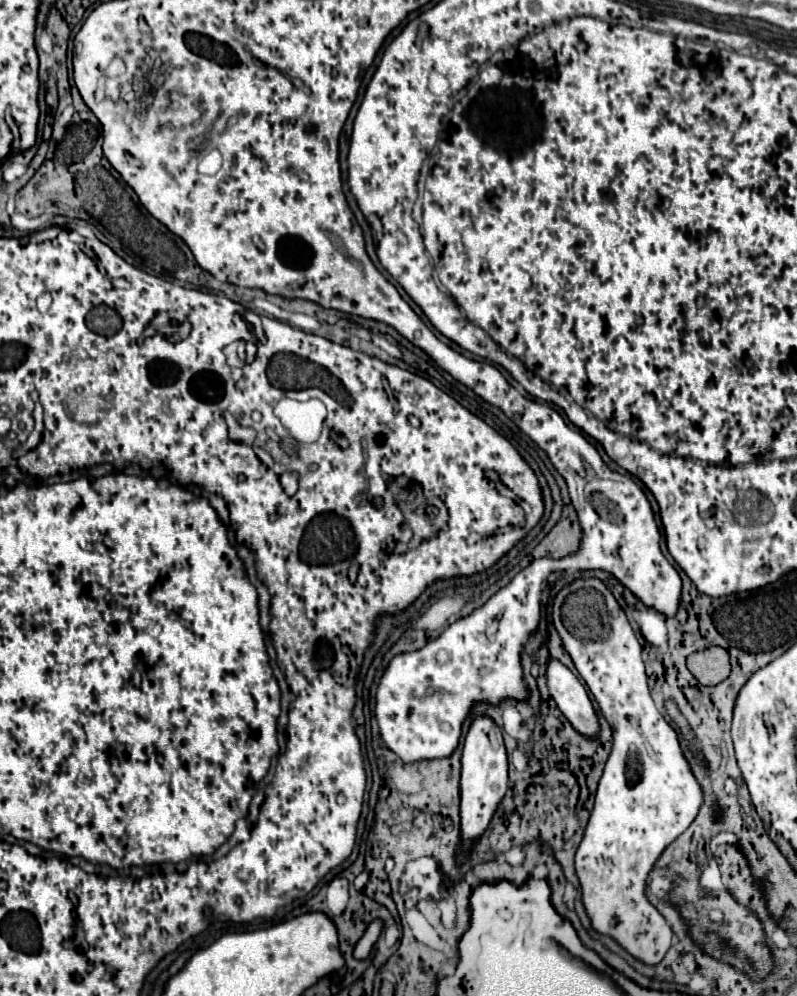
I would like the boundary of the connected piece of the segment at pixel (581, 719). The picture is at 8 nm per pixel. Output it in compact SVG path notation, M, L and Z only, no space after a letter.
M558 660L548 664L546 680L552 698L556 700L566 720L574 726L574 730L584 738L596 740L596 736L600 736L600 724L592 700L588 698L586 686Z

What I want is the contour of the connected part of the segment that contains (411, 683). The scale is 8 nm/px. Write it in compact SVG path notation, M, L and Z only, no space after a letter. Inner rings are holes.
M534 560L528 568L524 568L520 574L516 574L514 580L512 580L506 588L502 588L500 592L496 592L482 608L478 608L478 610L476 610L474 614L470 614L468 618L462 618L462 620L454 622L452 626L448 626L438 640L428 642L422 650L406 652L406 654L400 654L400 656L392 658L392 662L388 664L384 676L382 676L380 684L378 684L378 694L376 694L376 720L378 720L378 728L380 728L380 736L382 736L384 744L386 744L404 764L412 764L412 762L418 762L418 760L440 760L440 758L448 758L448 756L456 750L456 746L458 746L458 740L460 740L460 734L462 734L462 724L464 724L464 720L468 718L468 714L470 714L470 710L472 710L474 704L478 704L478 702L488 702L488 704L492 704L492 706L498 706L502 700L508 700L508 698L518 700L518 702L526 702L526 700L530 698L530 688L528 688L528 684L526 684L526 680L524 680L522 658L520 658L520 656L522 656L522 646L524 646L524 642L526 642L526 640L534 634L534 630L540 626L542 600L536 600L536 596L538 596L538 594L536 594L536 576L540 576L540 574L542 574L542 572L540 572L540 560Z

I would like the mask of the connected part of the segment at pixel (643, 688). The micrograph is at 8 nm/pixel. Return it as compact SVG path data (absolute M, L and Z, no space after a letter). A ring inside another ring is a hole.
M598 578L577 579L564 587L552 602L551 617L553 620L568 654L574 660L576 670L588 684L590 692L594 694L596 702L600 704L602 714L606 716L608 724L612 726L614 732L614 746L610 752L610 758L606 762L604 774L600 778L598 790L596 790L596 802L590 812L588 826L584 830L582 842L576 850L576 874L580 880L582 888L582 904L586 908L586 914L592 922L592 928L598 934L614 938L628 954L638 958L640 962L648 966L660 964L664 954L668 952L672 944L672 930L670 924L662 918L662 914L646 900L644 896L644 884L646 876L656 862L656 858L662 854L666 844L676 840L696 818L704 794L702 786L694 778L690 764L684 756L680 736L672 728L672 724L658 712L648 684L646 684L646 674L644 674L644 664L640 658L640 642L636 640L626 614L620 610L620 606L611 591ZM593 588L603 594L608 610L612 616L612 632L608 634L608 640L576 640L576 636L568 636L568 630L564 628L561 616L561 608L565 598L580 589Z

